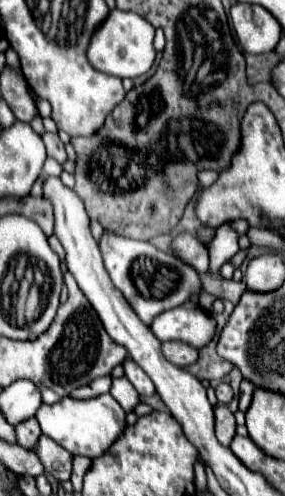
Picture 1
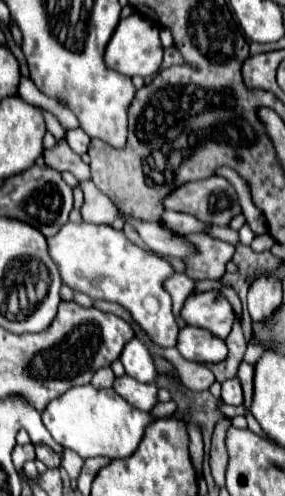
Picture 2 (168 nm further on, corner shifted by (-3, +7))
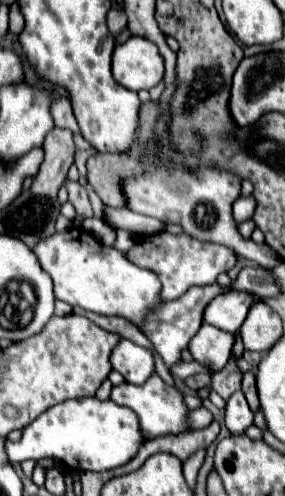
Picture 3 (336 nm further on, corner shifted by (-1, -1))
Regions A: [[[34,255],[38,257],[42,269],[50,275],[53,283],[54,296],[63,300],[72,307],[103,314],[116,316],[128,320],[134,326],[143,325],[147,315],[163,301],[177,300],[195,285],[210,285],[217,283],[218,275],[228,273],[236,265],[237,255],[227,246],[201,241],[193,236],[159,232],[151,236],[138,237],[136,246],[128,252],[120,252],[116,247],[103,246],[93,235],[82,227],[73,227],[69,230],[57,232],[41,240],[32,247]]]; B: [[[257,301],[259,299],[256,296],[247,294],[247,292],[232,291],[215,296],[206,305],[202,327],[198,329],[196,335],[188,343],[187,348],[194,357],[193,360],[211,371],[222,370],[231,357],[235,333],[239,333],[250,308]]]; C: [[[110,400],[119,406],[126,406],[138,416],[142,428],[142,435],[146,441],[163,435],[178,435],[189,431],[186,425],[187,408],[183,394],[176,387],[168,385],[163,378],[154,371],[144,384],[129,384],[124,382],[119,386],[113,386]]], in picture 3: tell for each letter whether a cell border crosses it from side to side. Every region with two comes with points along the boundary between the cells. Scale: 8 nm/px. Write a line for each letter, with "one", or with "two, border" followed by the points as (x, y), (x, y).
A: two, border (125, 253), (129, 259), (157, 276), (161, 284), (162, 301)
B: two, border (203, 323), (210, 323), (223, 331), (234, 334)
C: one

